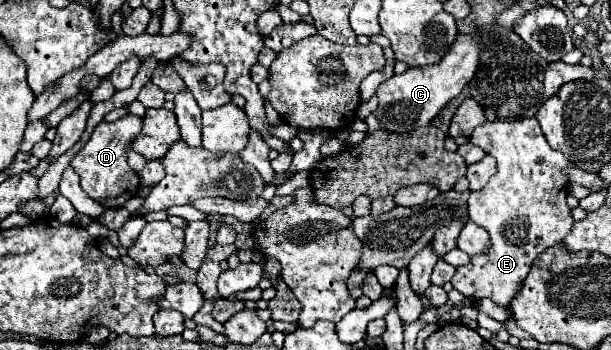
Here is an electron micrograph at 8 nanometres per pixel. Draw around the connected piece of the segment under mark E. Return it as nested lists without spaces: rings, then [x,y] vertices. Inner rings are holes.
[[[536,119],[512,123],[488,121],[474,129],[470,143],[482,147],[498,161],[498,173],[484,189],[468,197],[470,219],[490,233],[492,245],[486,255],[472,257],[468,265],[456,269],[452,287],[468,299],[478,301],[488,297],[496,305],[508,307],[514,299],[516,285],[528,275],[534,259],[548,247],[560,243],[574,225],[566,203],[568,183],[564,183],[564,175],[560,175],[560,169],[572,167],[572,163],[546,143]]]

